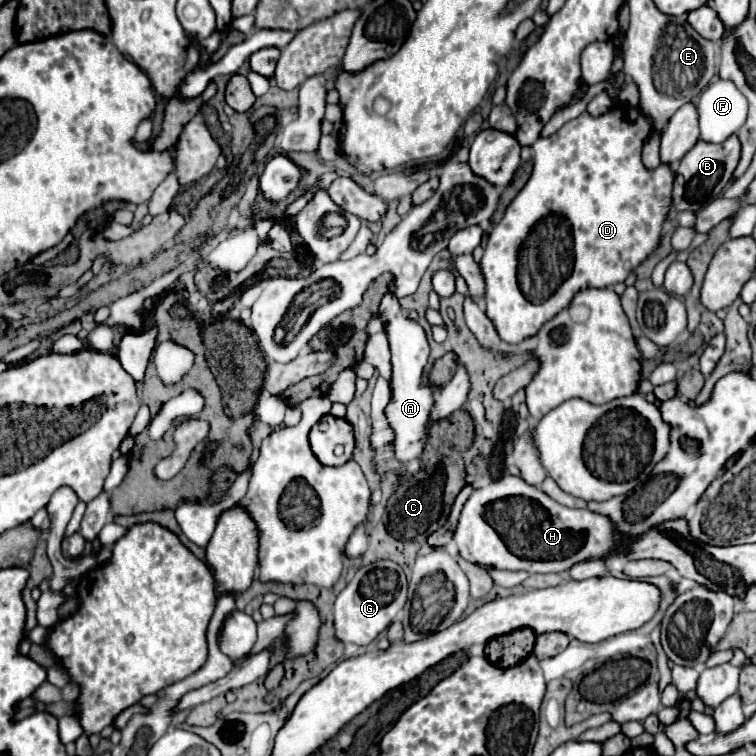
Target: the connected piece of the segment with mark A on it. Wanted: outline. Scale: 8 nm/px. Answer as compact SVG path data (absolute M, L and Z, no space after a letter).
M387 292L381 298L379 304L379 320L383 322L383 330L389 340L389 350L391 350L391 398L389 404L385 406L385 418L389 428L393 430L393 454L395 460L401 464L407 464L411 460L421 458L425 444L429 440L429 426L431 426L431 410L435 404L435 394L443 386L435 384L423 384L423 370L429 360L429 342L423 326L417 320L411 320L397 296L393 292Z

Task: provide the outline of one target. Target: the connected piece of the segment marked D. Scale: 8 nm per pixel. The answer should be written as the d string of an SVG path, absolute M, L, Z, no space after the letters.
M613 106L607 114L597 118L583 112L581 116L565 122L555 134L539 138L531 146L533 174L509 204L503 220L491 230L481 258L481 272L487 282L487 318L493 322L499 338L507 344L517 346L535 336L547 320L571 304L579 290L589 286L605 288L625 282L627 274L637 268L659 244L661 228L671 206L673 172L669 166L659 166L653 172L643 166L641 150L649 134L651 120L647 120L639 108Z

